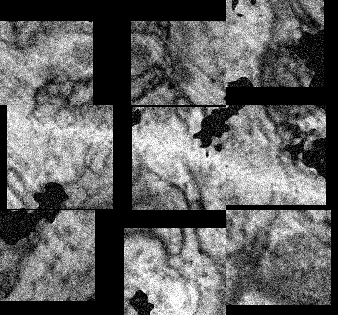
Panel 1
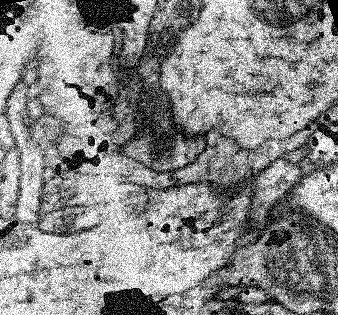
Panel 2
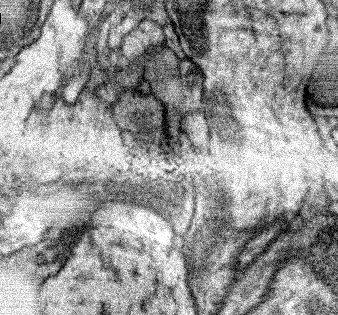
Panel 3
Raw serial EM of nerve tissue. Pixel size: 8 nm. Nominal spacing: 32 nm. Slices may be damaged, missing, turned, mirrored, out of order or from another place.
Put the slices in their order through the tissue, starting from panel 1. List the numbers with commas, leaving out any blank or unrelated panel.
1, 2, 3

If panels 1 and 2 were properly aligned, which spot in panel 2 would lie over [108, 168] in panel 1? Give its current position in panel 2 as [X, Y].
[113, 134]

